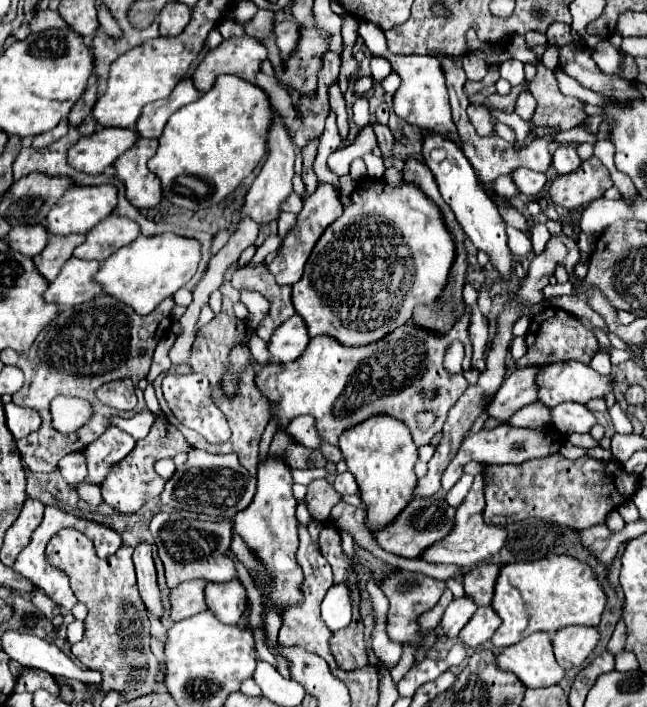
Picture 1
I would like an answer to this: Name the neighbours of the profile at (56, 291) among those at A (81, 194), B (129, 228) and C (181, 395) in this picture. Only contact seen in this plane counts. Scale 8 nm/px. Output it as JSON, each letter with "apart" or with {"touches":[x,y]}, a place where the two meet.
{"A":"apart","B":{"touches":[86,258]},"C":"apart"}

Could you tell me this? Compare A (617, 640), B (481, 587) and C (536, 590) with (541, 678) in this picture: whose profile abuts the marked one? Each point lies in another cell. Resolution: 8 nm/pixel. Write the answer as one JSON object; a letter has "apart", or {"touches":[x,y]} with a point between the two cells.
{"A":"apart","B":"apart","C":{"touches":[527,637]}}

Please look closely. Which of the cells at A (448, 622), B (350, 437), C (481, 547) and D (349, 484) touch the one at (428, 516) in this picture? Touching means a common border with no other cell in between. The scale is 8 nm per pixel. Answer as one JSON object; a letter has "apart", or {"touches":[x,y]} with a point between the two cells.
{"A":"apart","B":{"touches":[394,517]},"C":{"touches":[443,537]},"D":"apart"}

